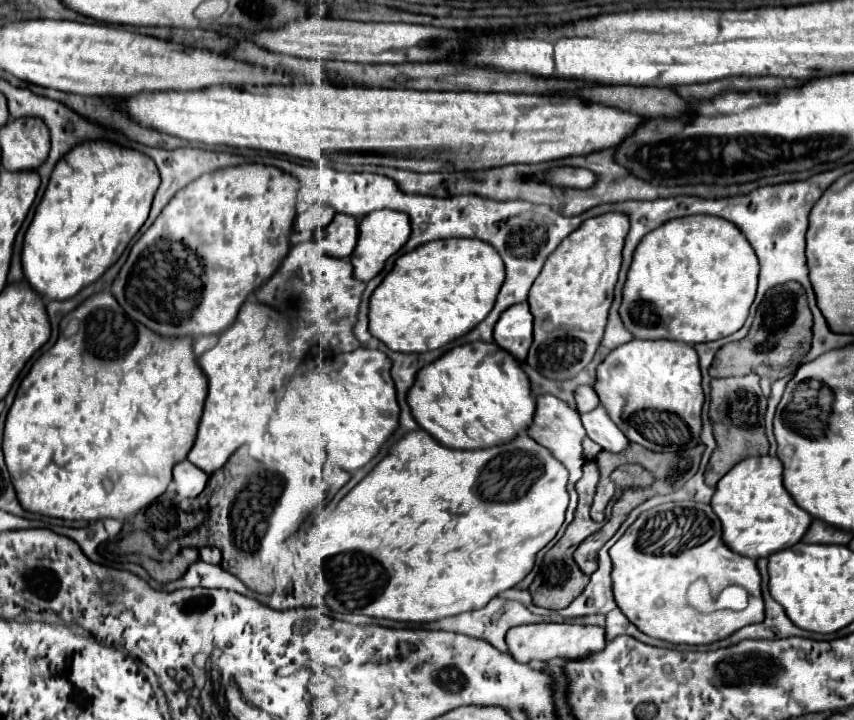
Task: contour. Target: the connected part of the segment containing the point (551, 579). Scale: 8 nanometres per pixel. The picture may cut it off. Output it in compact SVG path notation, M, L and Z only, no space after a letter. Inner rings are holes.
M588 461L584 465L584 475L582 479L576 483L576 491L578 491L578 509L574 513L574 521L566 527L562 539L546 553L544 557L544 563L540 567L540 573L536 575L536 579L532 581L530 585L530 595L534 599L534 605L538 607L546 607L546 609L564 609L568 607L582 591L584 591L584 585L588 585L588 575L584 575L576 561L574 561L574 551L576 547L592 533L596 533L602 523L594 523L592 517L590 517L590 507L592 507L592 499L594 499L594 493L596 493L596 483L598 483L598 469L596 469L596 463L594 461Z

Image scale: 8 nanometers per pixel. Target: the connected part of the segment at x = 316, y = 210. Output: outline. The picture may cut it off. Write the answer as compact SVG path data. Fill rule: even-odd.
M316 203L316 205L312 205L308 211L296 215L298 227L294 225L294 231L302 231L302 229L312 229L312 231L316 231L316 229L328 225L334 215L336 215L336 213L334 213L332 207L326 207L326 205Z

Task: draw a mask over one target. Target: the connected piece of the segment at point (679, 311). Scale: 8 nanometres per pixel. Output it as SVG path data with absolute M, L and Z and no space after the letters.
M690 215L666 221L640 241L622 289L620 319L634 339L672 339L688 345L736 333L756 295L758 259L742 231L720 217Z

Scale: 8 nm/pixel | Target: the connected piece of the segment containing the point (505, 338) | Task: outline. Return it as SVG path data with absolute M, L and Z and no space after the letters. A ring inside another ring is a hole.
M528 303L512 305L504 311L496 323L494 341L518 361L526 359L526 353L532 345L532 313L528 311Z

